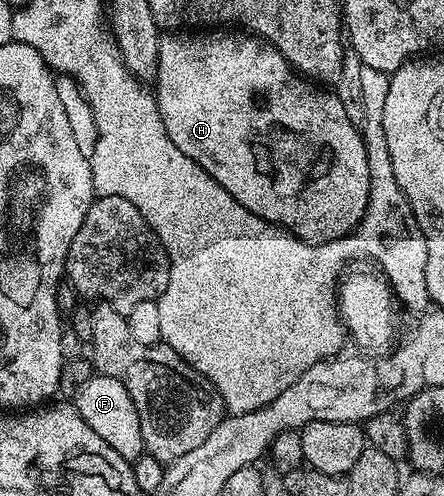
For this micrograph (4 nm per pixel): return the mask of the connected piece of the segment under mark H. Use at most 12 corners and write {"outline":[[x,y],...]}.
{"outline":[[167,31],[165,131],[310,245],[369,203],[360,126],[258,35]]}

